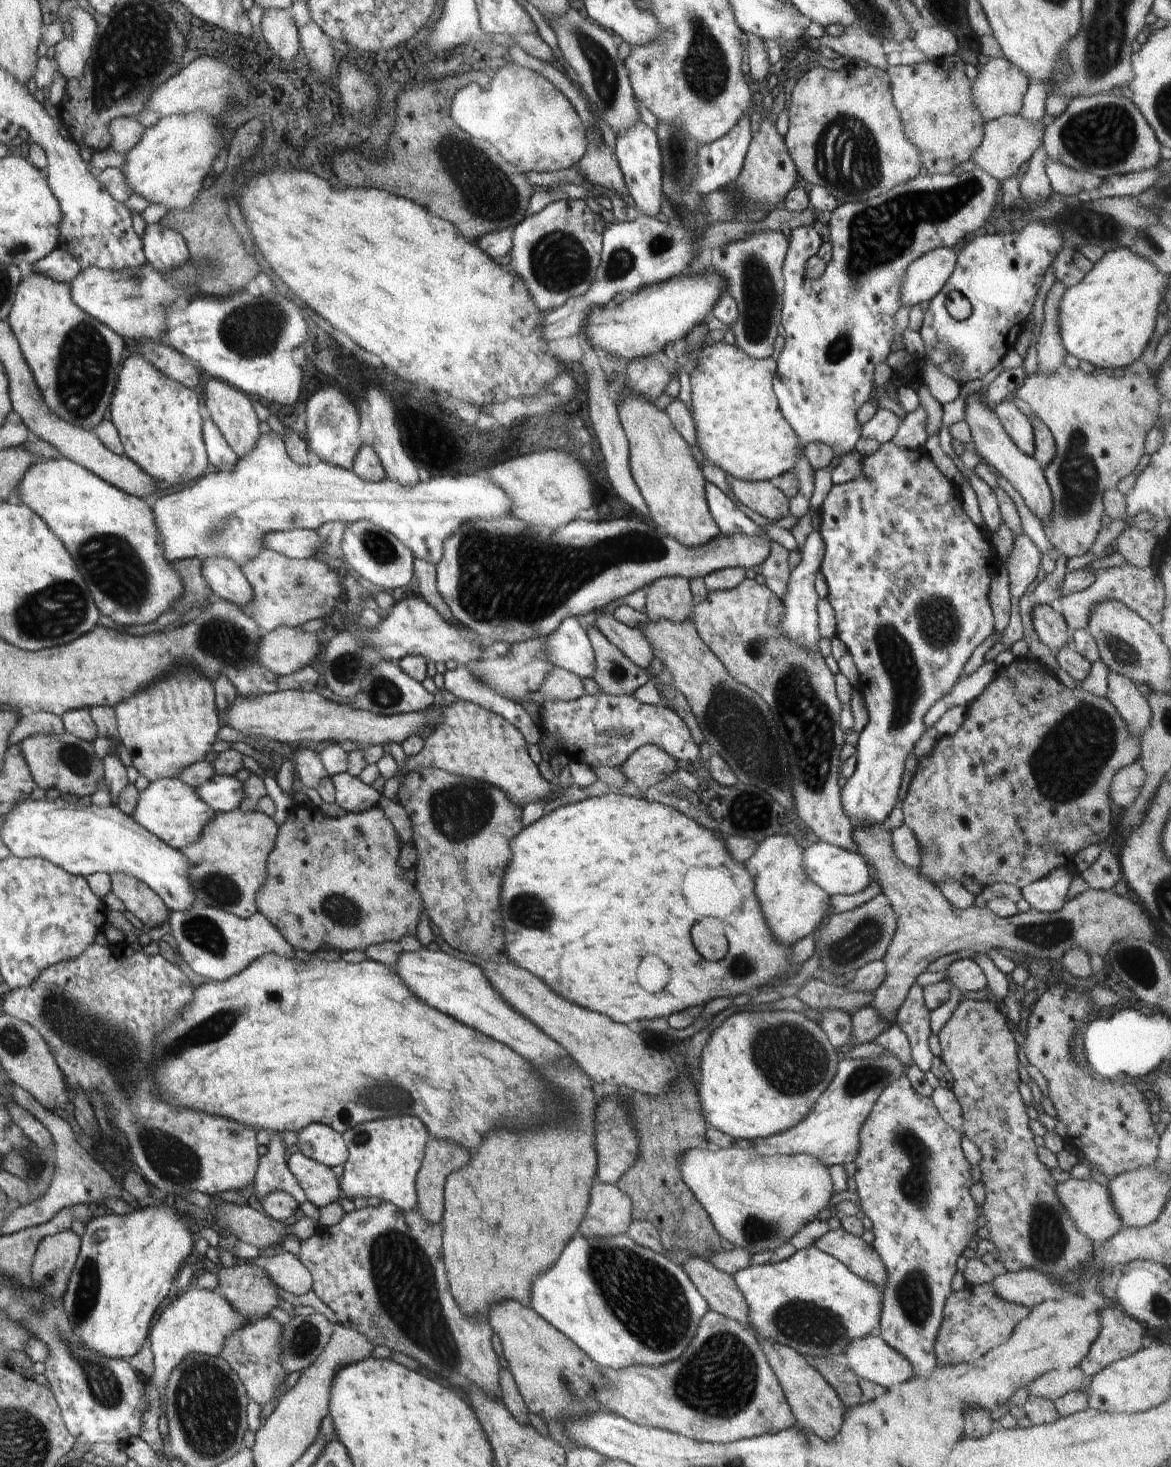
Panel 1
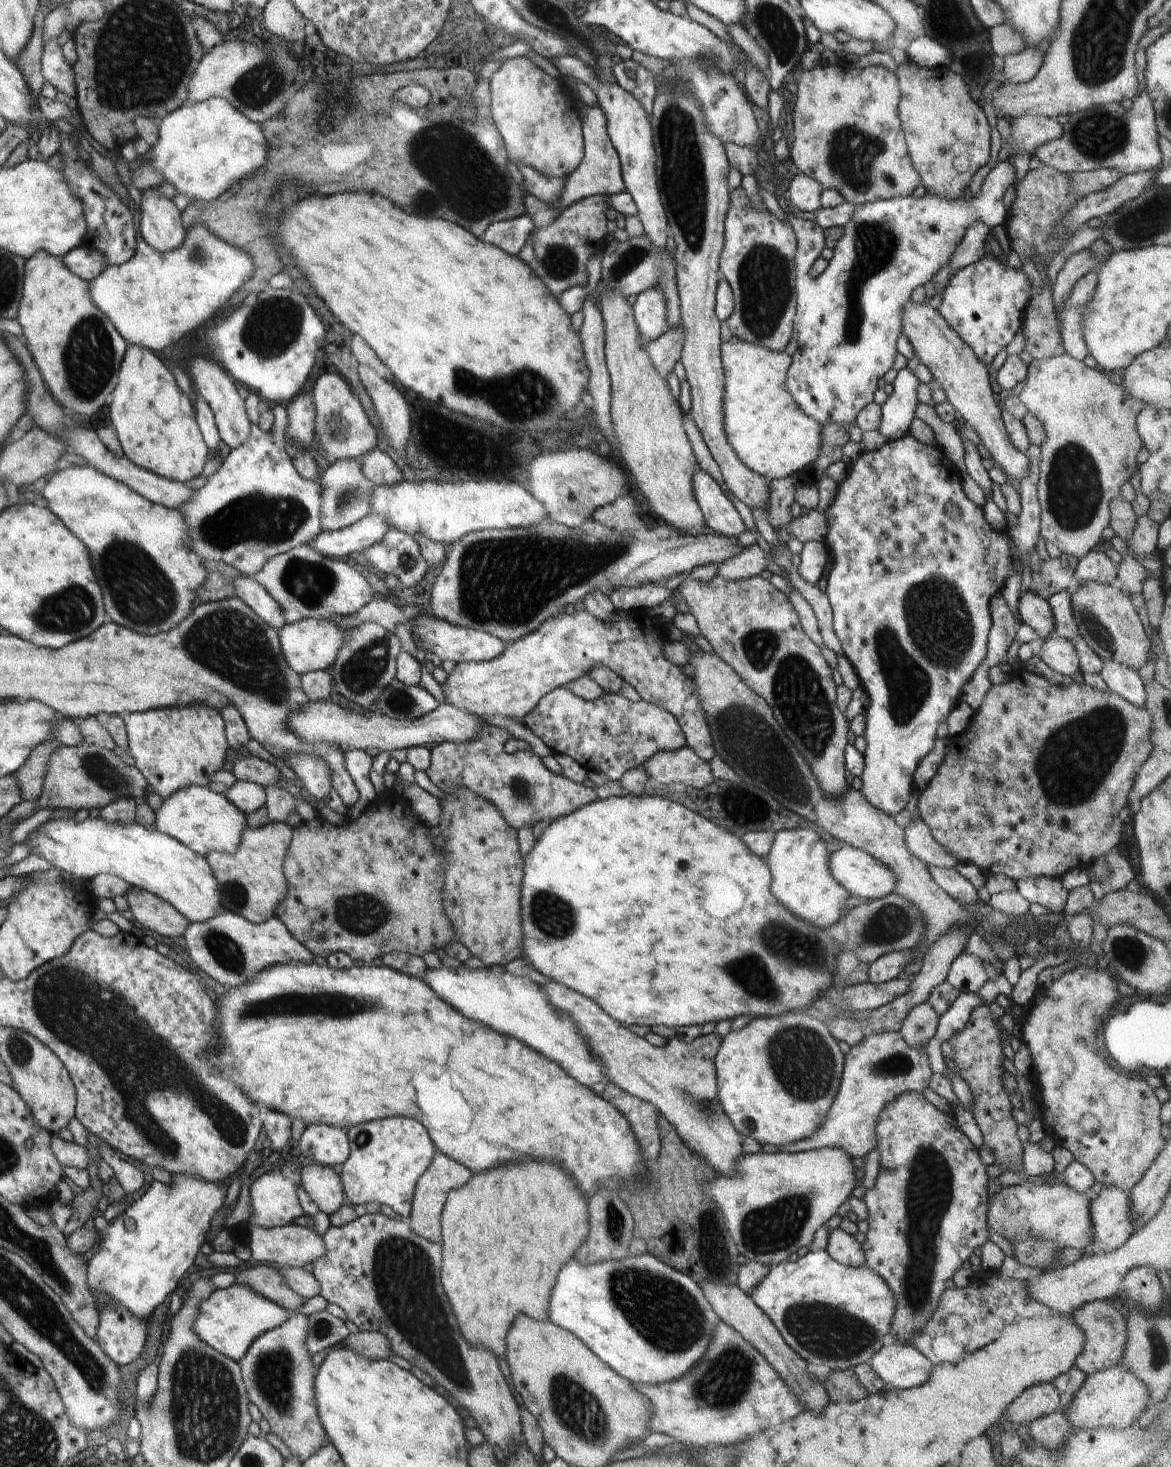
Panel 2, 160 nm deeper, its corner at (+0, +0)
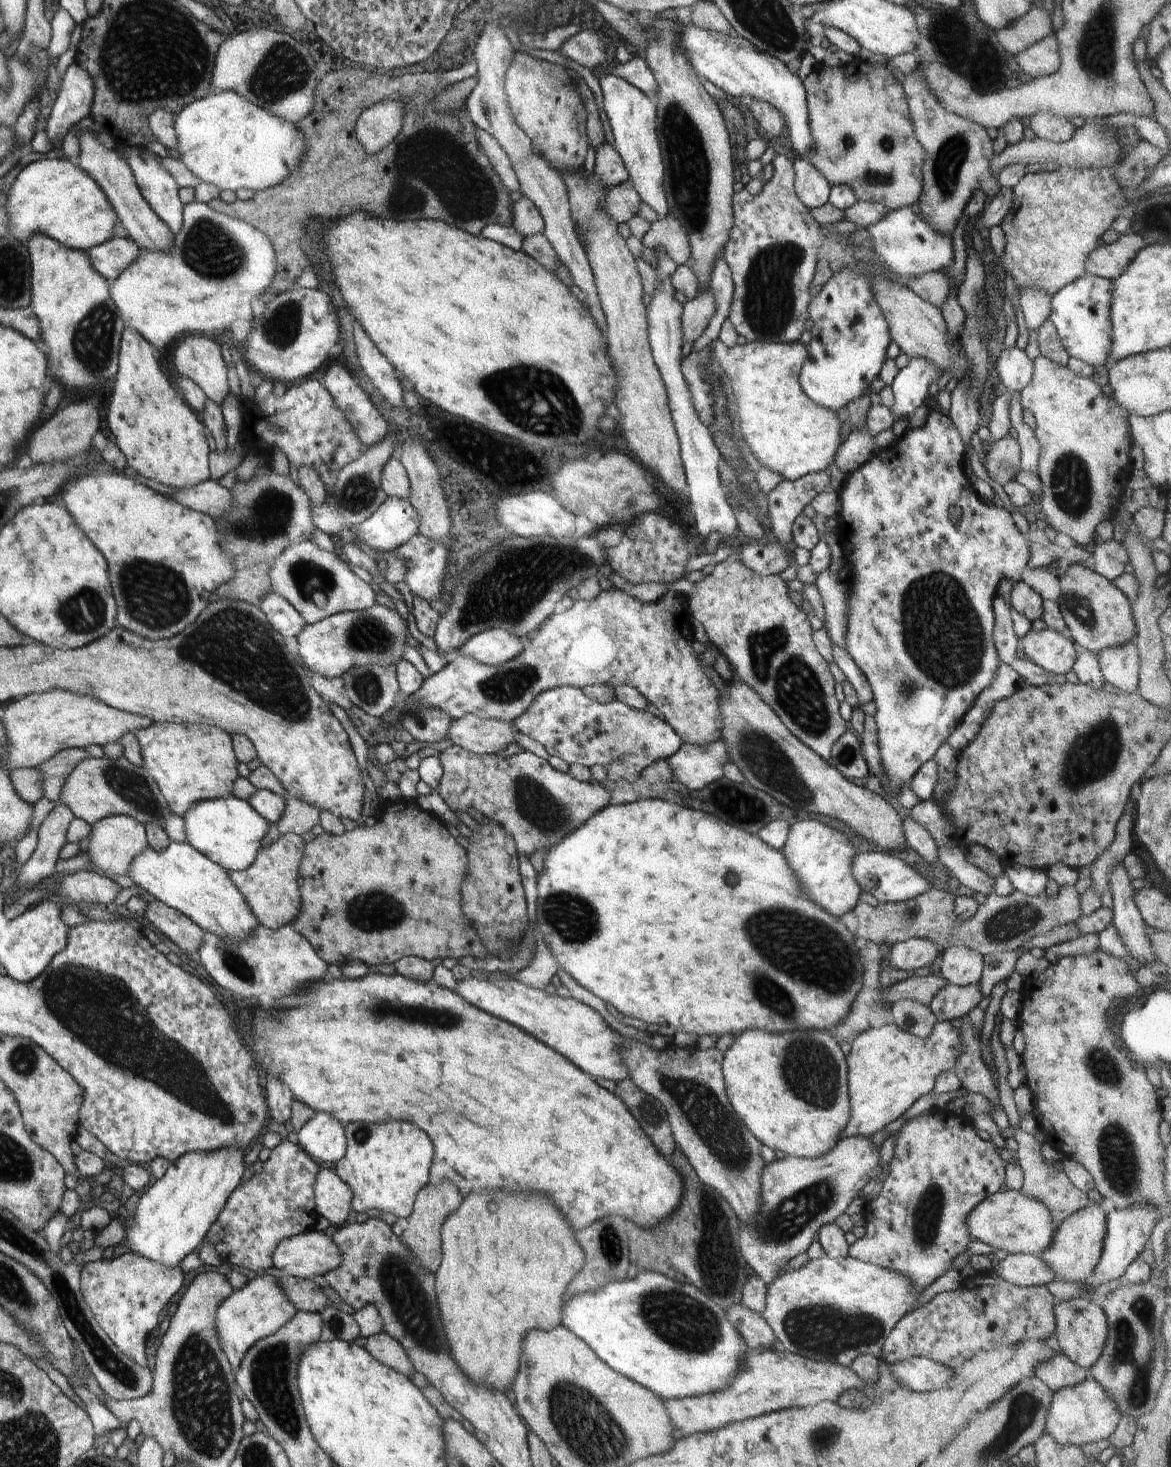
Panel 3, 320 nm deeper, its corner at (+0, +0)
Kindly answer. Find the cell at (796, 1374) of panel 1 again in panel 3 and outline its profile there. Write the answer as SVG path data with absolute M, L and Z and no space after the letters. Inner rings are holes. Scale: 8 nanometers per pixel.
M742 1304L730 1307L725 1313L731 1325L739 1332L739 1336L744 1339L748 1350L774 1349L775 1334L760 1313L751 1311Z

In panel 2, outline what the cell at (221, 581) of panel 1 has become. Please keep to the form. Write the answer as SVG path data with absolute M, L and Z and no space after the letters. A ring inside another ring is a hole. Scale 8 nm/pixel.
M242 575L233 582L234 596L242 599L266 624L275 630L287 625L281 606L253 577Z

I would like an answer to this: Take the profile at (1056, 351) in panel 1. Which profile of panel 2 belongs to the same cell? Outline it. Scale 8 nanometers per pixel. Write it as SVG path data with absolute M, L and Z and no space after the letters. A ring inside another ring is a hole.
M1082 249L1067 259L1053 284L1053 303L1056 316L1061 311L1074 283L1100 264L1101 261L1097 260L1088 249Z

